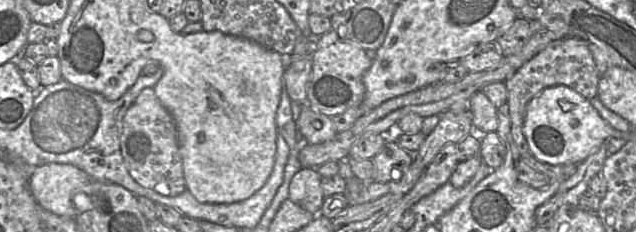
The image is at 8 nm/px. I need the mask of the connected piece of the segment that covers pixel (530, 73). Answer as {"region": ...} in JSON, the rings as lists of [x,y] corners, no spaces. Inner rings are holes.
{"region":[[[567,37],[550,43],[504,82],[507,90],[511,135],[519,150],[520,159],[530,156],[531,153],[523,134],[524,116],[529,101],[545,88],[556,85],[569,87],[590,100],[597,96],[600,76],[585,41],[577,37]]]}

